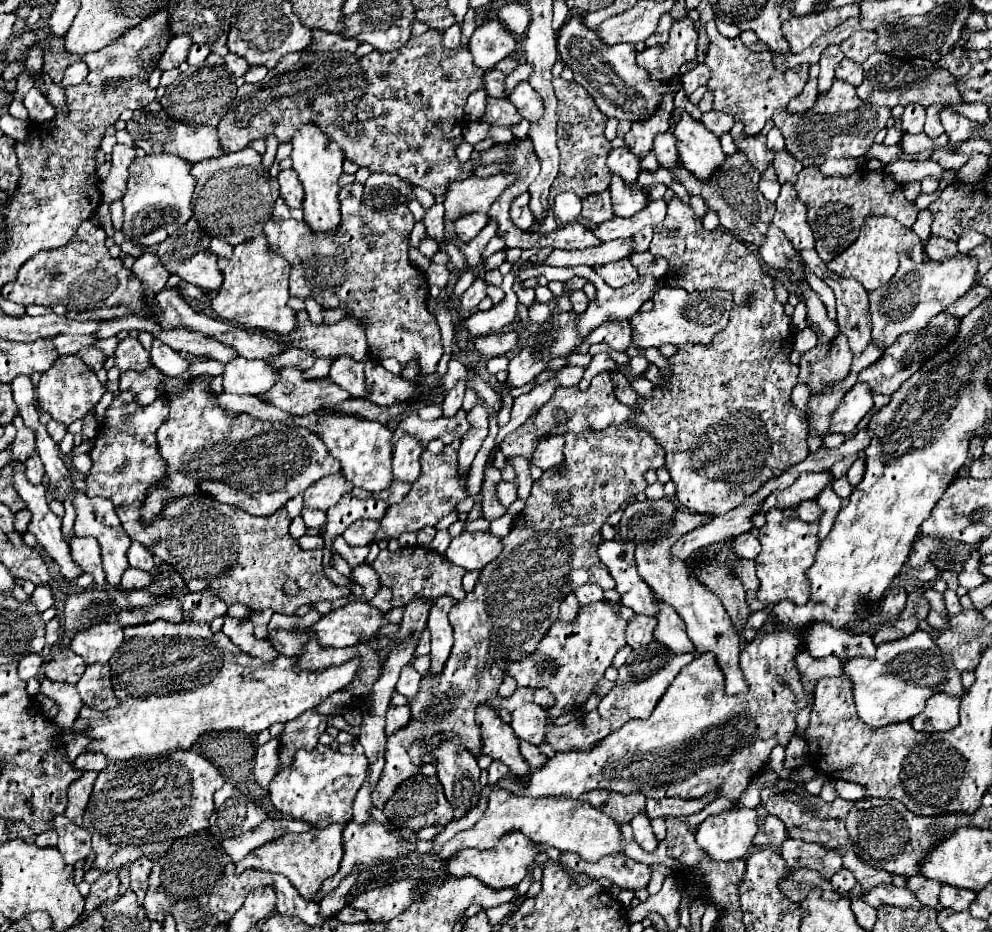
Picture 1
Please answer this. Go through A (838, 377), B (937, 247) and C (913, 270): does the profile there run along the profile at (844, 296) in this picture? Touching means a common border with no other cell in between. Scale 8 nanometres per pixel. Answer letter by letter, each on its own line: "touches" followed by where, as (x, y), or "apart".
A: touches (847, 342)
B: apart
C: touches (869, 317)

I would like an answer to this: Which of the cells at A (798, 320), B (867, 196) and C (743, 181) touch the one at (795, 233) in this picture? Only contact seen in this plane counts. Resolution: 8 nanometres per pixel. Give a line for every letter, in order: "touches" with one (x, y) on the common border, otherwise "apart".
A: apart
B: touches (806, 215)
C: touches (774, 213)

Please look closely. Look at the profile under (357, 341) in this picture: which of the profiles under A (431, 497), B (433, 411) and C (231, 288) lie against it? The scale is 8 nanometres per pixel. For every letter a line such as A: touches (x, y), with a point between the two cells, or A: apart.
A: apart
B: apart
C: touches (295, 325)

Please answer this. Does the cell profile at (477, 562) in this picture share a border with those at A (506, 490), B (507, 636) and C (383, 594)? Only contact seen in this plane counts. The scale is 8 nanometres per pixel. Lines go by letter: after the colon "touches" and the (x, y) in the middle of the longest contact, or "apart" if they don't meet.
A: apart
B: touches (495, 558)
C: apart

